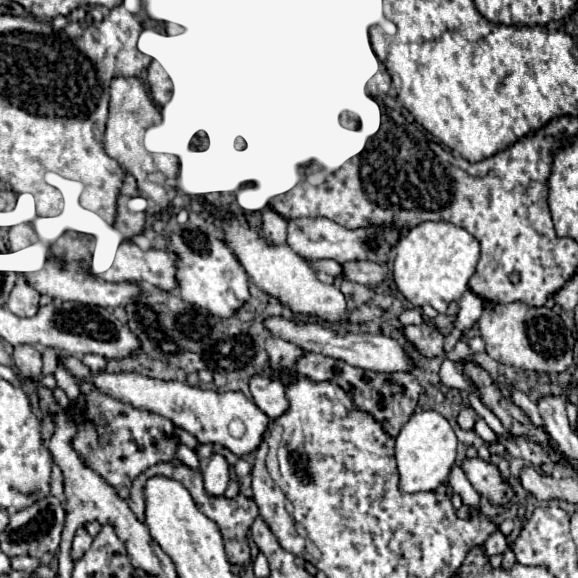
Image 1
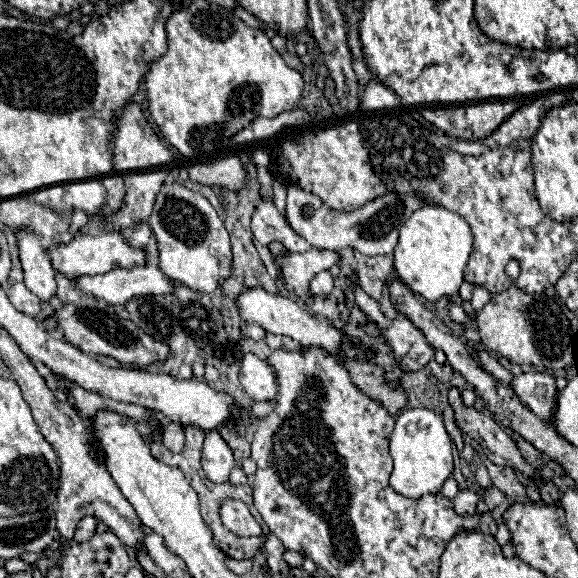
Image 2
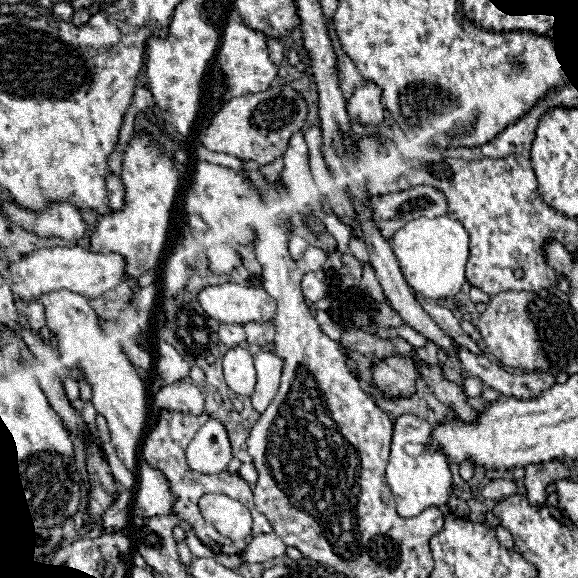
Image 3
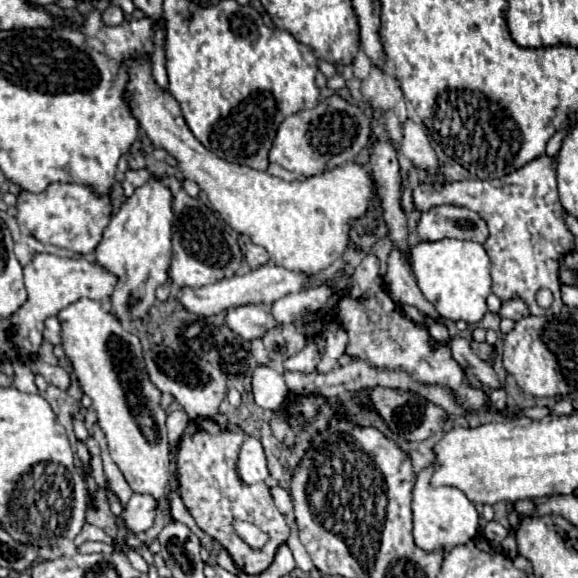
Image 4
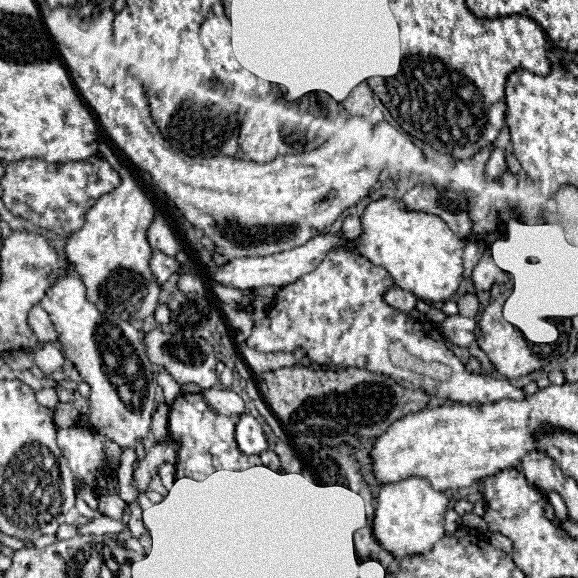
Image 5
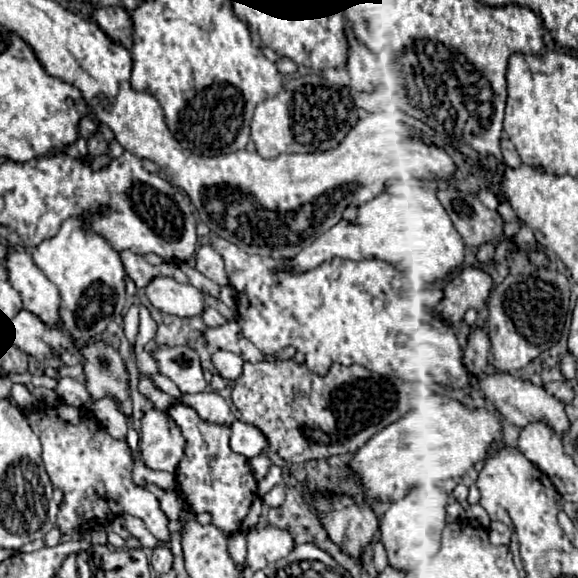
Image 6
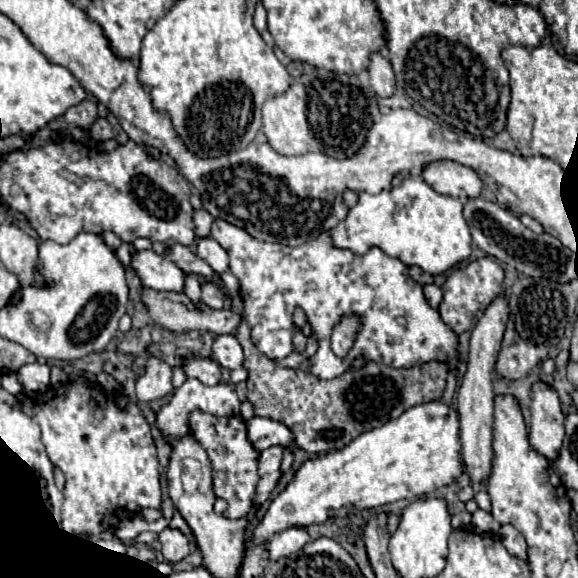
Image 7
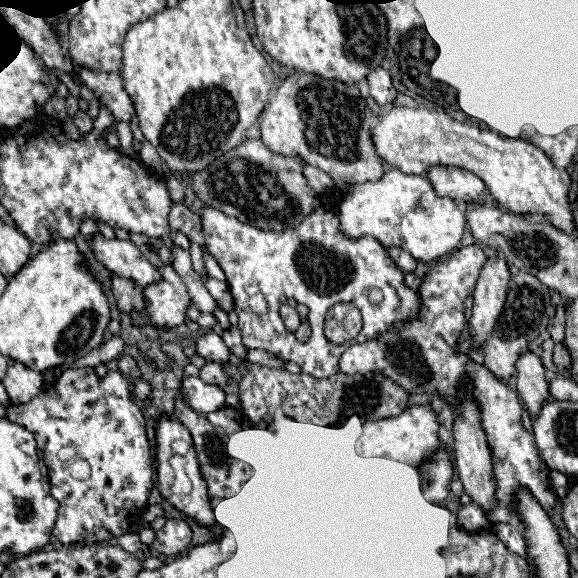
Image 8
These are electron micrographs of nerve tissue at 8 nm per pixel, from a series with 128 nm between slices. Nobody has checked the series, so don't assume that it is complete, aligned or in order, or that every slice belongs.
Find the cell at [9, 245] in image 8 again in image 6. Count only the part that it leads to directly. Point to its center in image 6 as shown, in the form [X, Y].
[39, 296]

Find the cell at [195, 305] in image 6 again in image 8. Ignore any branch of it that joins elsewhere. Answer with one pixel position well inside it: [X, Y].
[123, 258]

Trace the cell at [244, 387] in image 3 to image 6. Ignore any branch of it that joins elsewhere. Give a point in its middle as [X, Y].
[230, 366]

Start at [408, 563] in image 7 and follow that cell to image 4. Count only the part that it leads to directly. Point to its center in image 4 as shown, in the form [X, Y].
[444, 518]

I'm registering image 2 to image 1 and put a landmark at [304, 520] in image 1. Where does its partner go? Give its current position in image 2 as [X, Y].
[303, 516]

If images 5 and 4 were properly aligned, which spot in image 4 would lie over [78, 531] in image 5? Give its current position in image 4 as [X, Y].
[87, 548]

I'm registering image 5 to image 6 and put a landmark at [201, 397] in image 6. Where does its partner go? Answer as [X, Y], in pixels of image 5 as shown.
[214, 390]

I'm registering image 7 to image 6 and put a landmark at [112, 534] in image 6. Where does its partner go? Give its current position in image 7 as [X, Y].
[122, 529]

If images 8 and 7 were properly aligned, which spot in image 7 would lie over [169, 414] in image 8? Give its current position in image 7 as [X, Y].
[175, 413]

